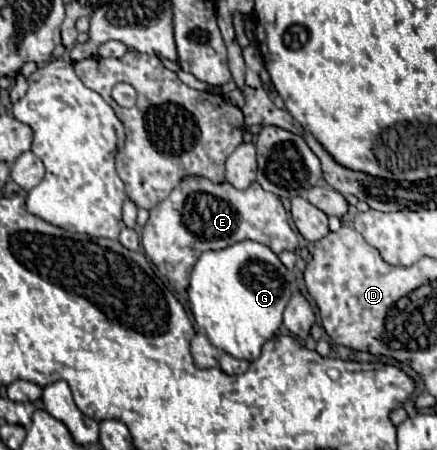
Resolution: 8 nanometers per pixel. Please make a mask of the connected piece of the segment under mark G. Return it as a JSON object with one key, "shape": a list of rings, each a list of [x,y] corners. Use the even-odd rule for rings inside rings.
{"shape":[[[243,240],[223,250],[203,252],[191,270],[191,282],[187,292],[189,292],[189,306],[193,318],[207,332],[211,344],[229,352],[231,356],[253,362],[261,354],[263,342],[269,340],[281,326],[281,316],[291,300],[293,288],[289,280],[289,270],[283,266],[279,256],[271,248],[255,240]]]}

